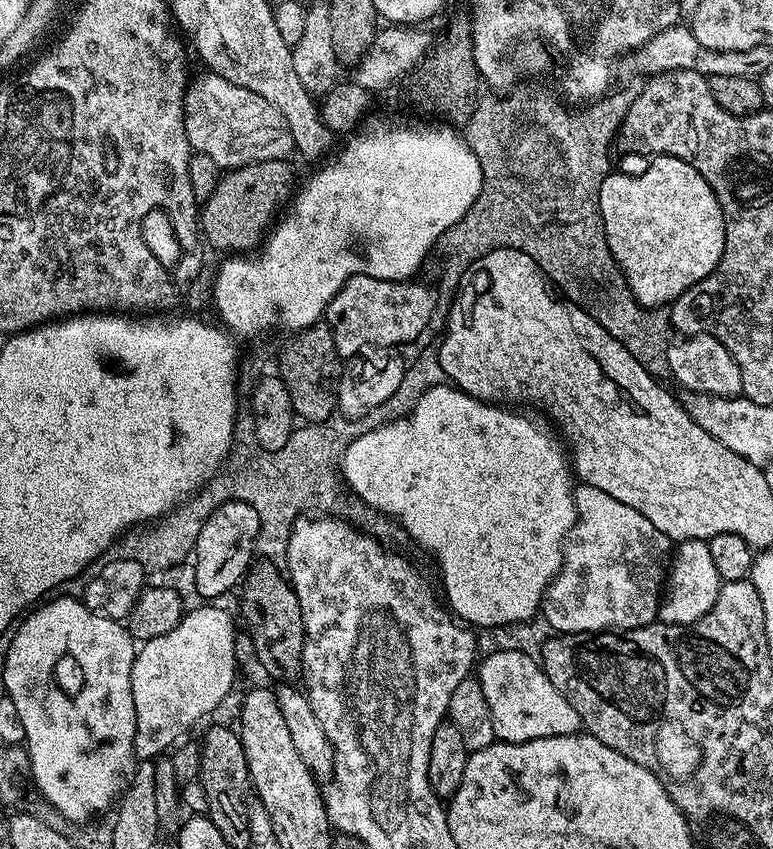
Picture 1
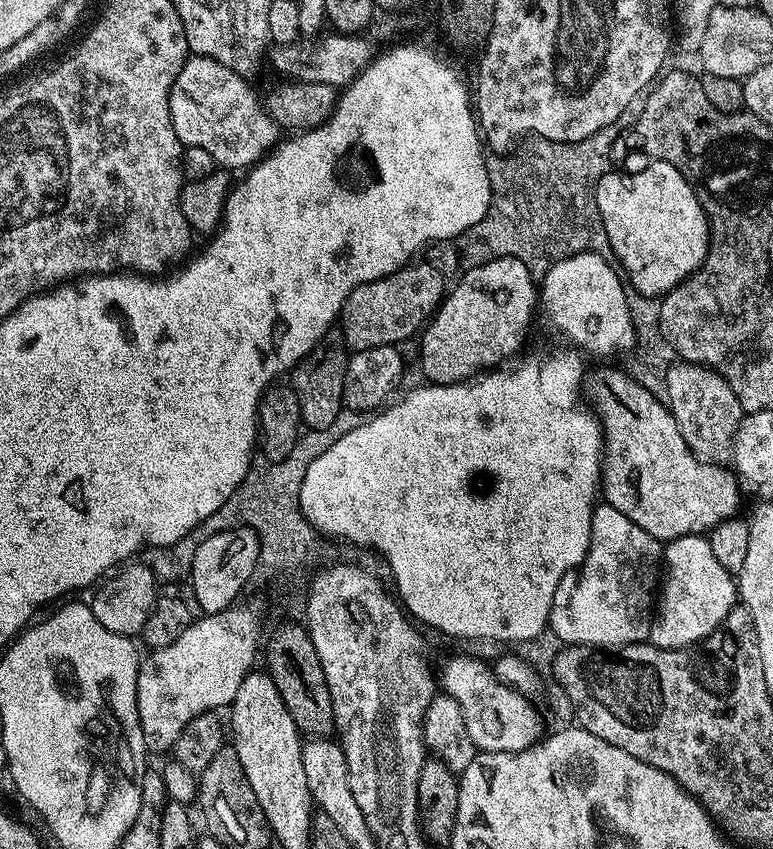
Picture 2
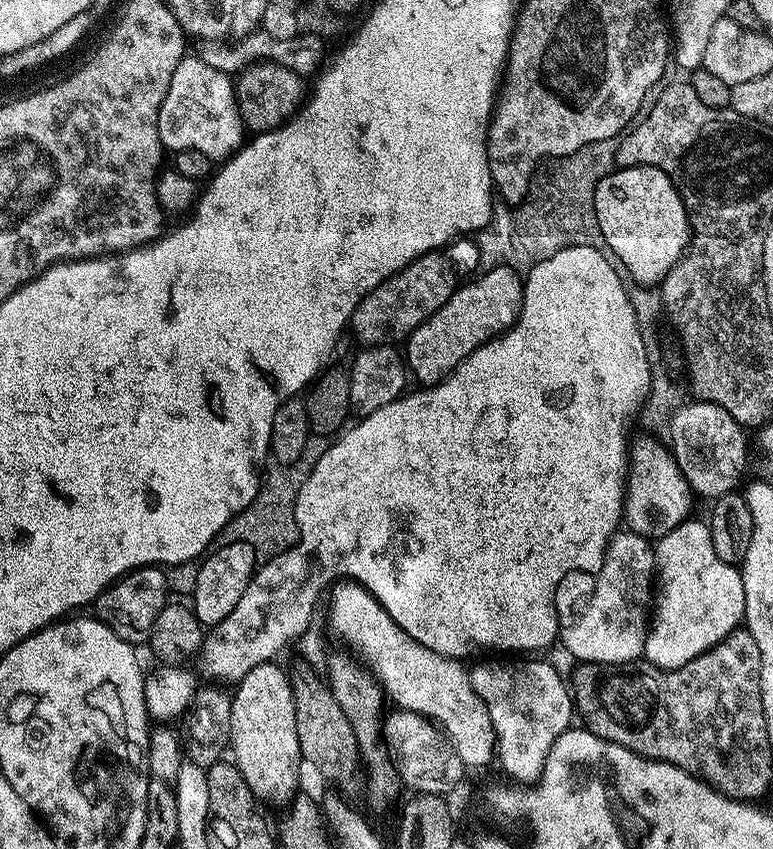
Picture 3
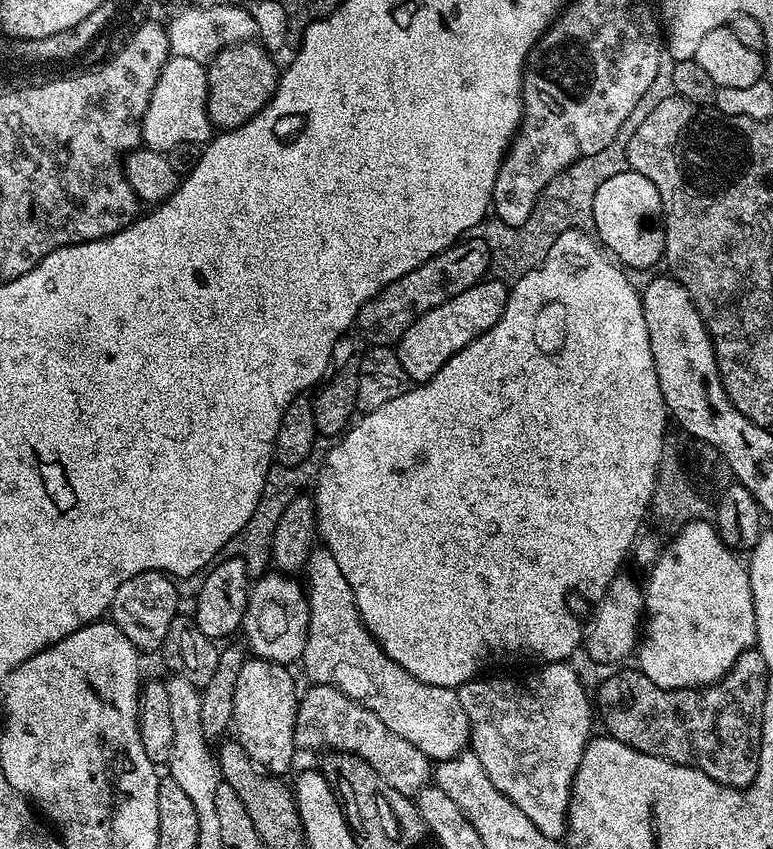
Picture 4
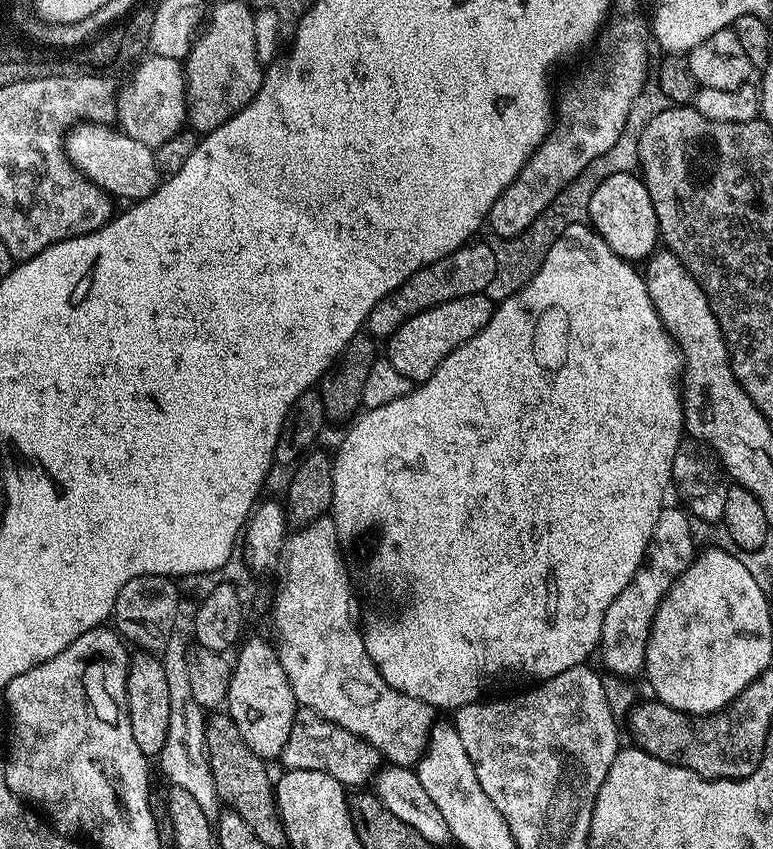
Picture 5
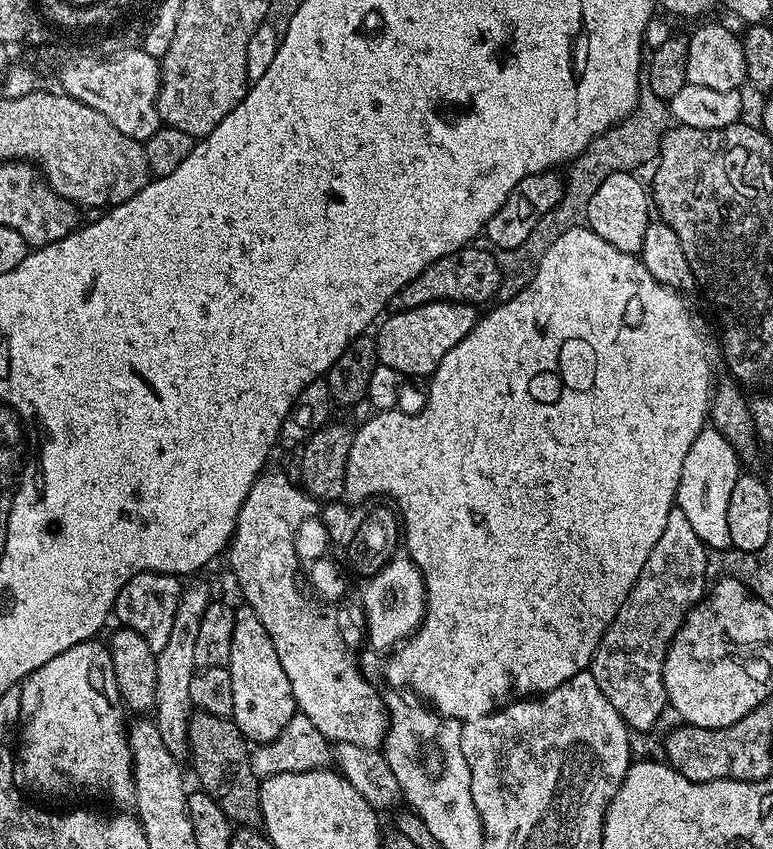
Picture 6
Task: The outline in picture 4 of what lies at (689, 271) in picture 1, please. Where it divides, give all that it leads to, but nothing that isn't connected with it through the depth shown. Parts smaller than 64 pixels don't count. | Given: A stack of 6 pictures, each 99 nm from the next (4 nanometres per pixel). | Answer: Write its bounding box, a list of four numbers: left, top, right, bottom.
[594,170,664,270]

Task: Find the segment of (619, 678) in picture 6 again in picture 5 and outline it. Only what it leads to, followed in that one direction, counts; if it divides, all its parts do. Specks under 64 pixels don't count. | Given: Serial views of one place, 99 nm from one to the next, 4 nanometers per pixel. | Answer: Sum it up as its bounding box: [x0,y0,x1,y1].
[598,506,698,678]

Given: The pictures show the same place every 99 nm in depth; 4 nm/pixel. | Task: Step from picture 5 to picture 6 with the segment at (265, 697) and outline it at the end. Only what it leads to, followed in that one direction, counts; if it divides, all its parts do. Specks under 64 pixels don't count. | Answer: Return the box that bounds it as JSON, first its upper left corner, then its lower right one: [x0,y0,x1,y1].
[226,607,297,745]

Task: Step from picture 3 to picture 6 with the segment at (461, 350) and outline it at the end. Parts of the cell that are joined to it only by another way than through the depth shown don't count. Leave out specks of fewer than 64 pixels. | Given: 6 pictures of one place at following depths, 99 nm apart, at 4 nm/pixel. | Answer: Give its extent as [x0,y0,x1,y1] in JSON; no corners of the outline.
[375,302,478,377]

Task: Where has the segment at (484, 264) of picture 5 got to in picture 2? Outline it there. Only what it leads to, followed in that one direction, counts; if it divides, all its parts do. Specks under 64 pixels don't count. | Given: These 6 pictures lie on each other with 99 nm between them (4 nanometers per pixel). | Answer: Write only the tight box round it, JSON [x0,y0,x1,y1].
[338,262,445,352]

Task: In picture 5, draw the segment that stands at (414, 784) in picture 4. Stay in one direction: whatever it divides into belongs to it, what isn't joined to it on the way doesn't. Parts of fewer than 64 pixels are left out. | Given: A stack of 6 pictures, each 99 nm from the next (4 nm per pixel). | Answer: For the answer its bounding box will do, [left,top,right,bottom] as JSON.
[278,708,382,786]

